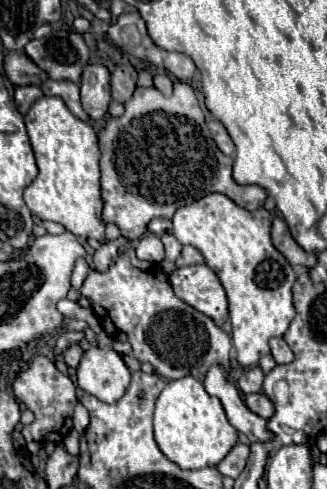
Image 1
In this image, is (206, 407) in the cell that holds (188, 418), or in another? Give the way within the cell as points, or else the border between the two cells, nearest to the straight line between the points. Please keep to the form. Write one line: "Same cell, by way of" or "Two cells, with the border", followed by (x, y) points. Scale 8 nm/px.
Same cell, by way of (197, 419), (199, 410)

